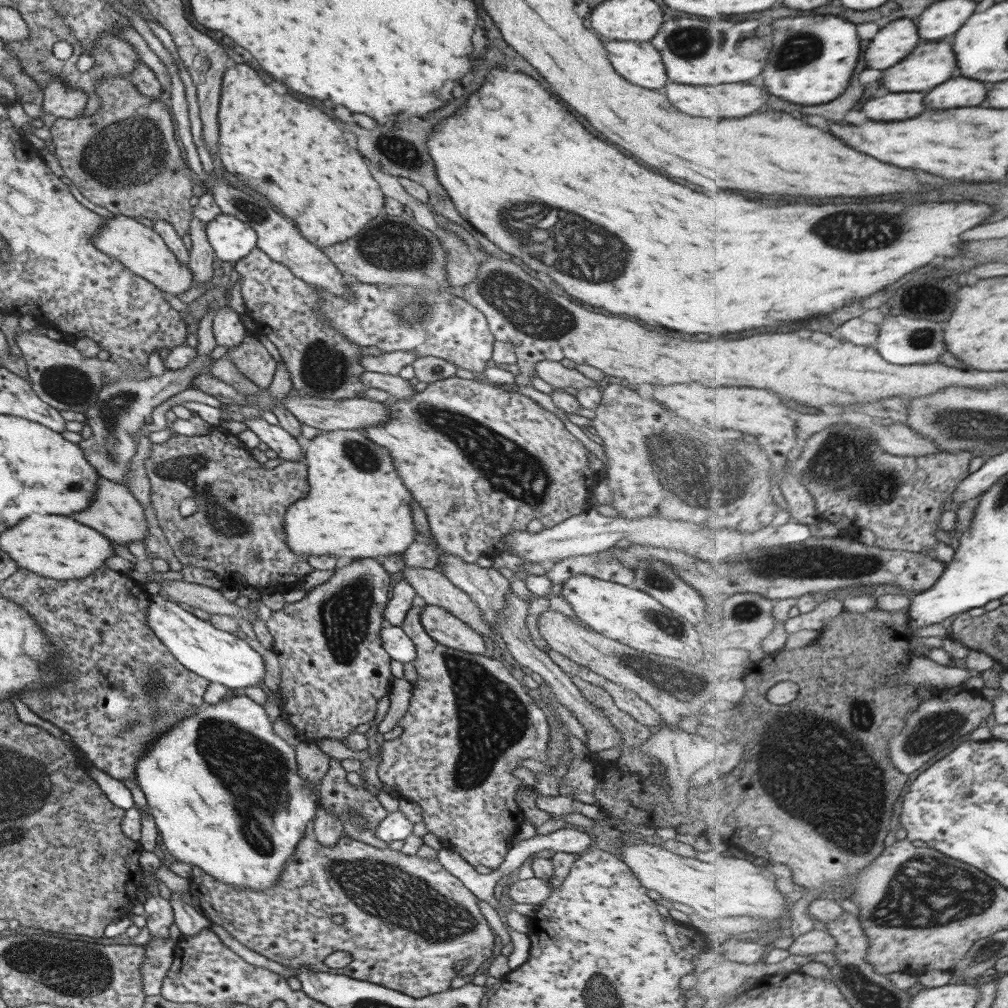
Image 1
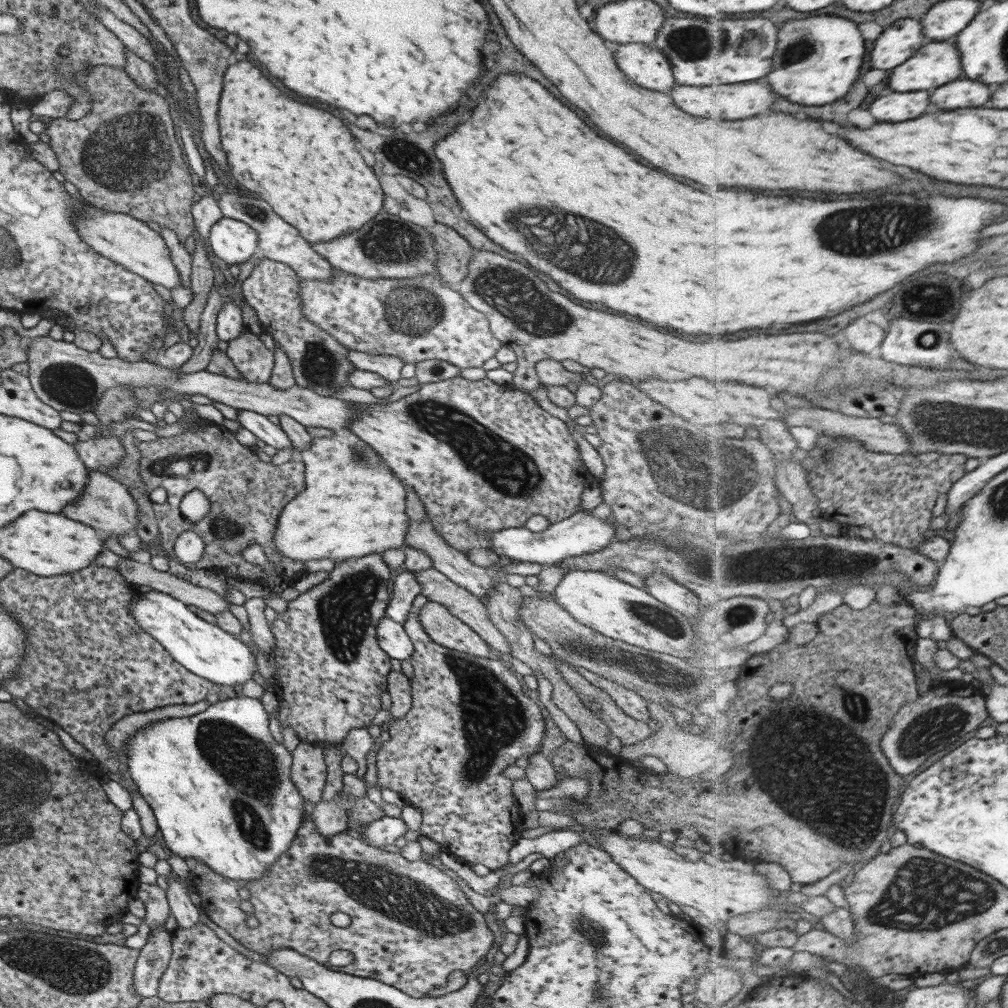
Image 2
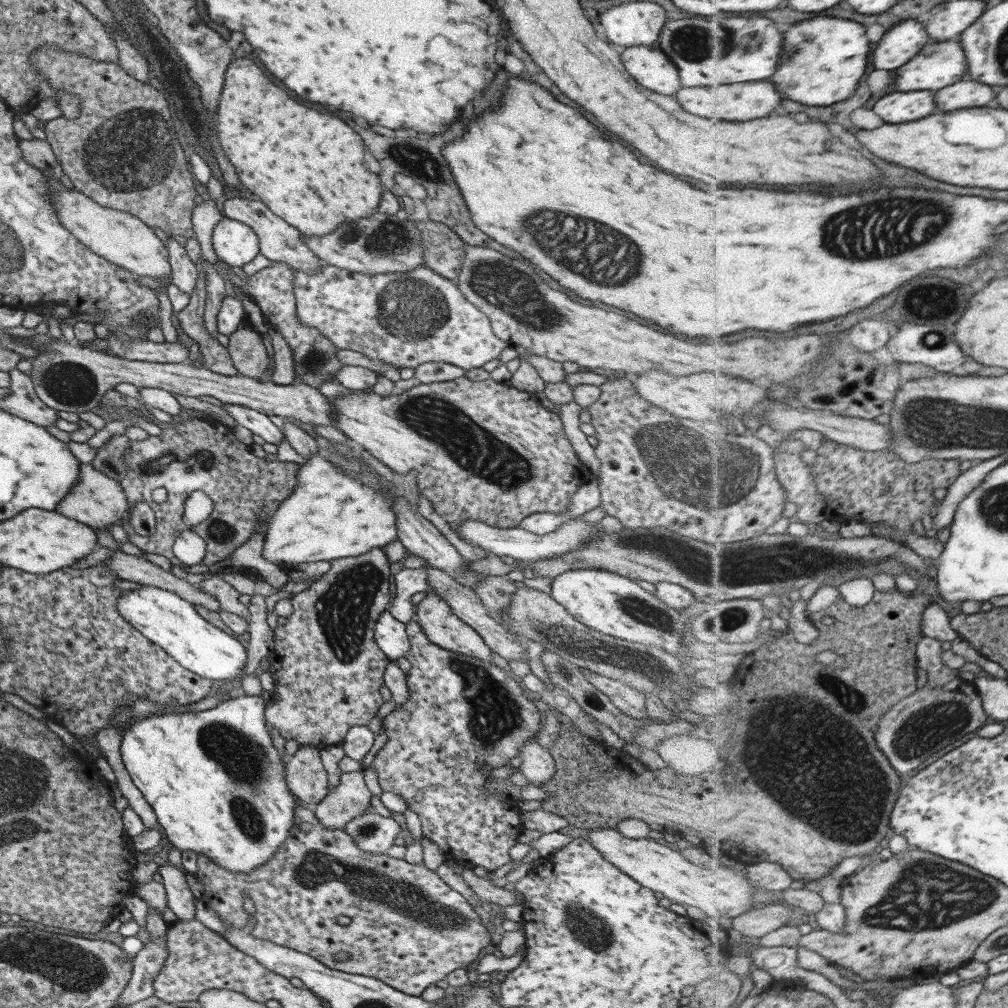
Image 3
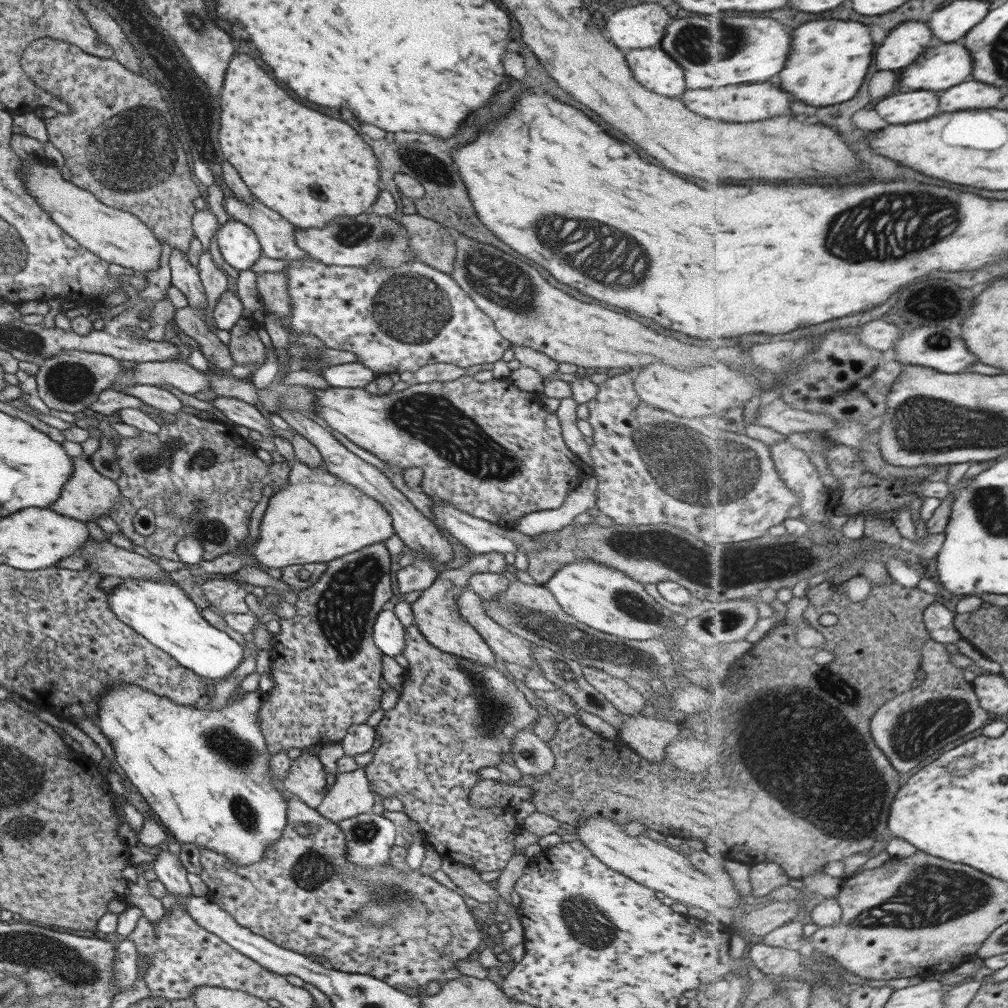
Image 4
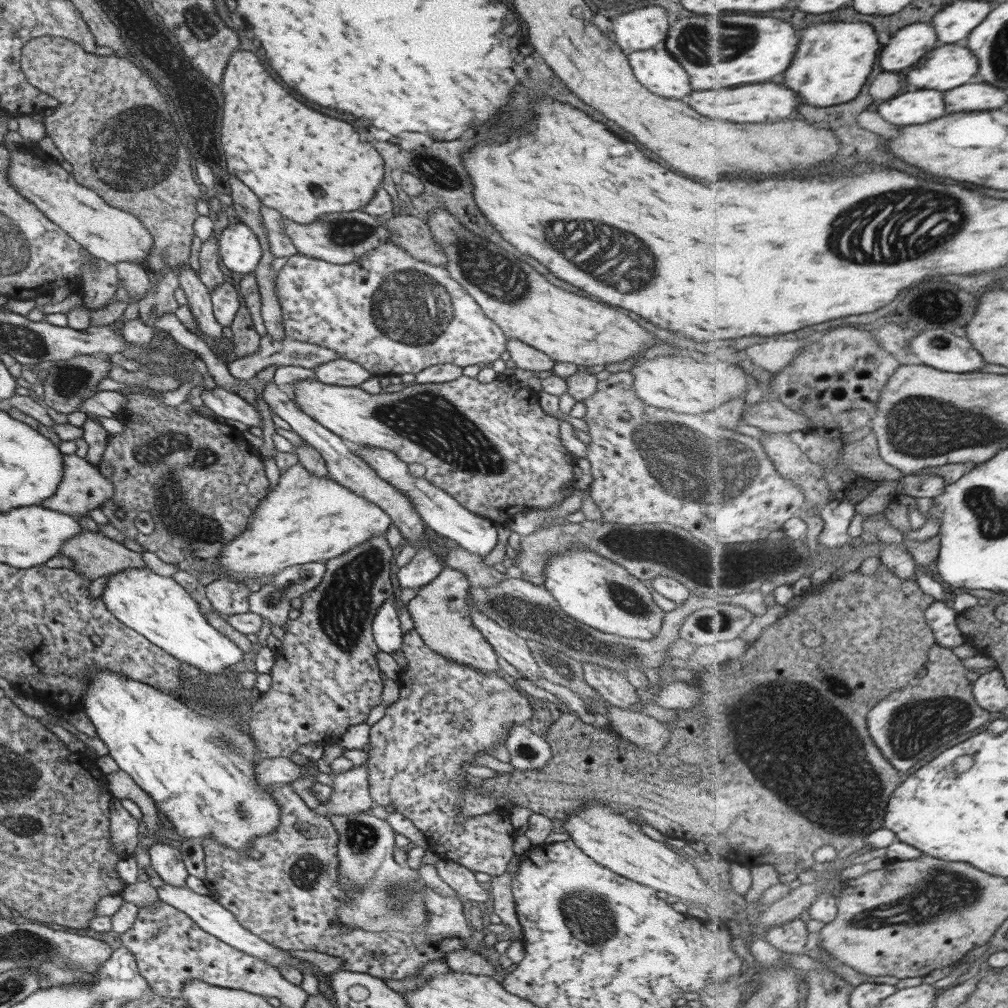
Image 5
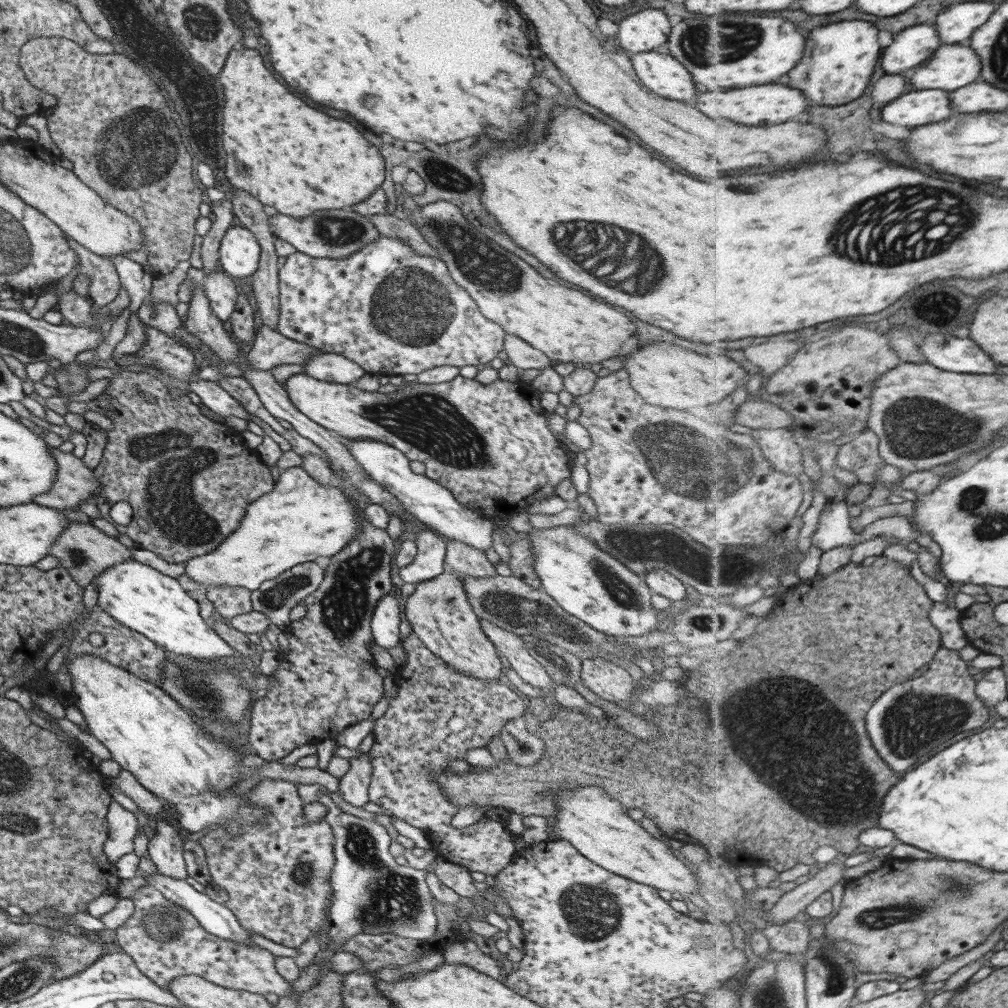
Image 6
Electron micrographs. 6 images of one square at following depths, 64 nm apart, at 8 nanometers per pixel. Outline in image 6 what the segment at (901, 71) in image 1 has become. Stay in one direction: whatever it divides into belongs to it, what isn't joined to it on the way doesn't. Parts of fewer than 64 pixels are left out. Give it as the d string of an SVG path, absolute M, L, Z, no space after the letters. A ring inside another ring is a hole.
M942 46L936 56L918 68L912 84L920 90L960 90L974 84L982 74L982 58L970 46Z

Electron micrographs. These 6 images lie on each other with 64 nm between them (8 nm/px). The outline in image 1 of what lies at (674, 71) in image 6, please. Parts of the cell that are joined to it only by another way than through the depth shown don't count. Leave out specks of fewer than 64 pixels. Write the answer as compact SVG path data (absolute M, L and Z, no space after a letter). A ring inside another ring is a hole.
M604 40L612 66L632 84L648 90L663 90L669 76L662 55L651 42Z

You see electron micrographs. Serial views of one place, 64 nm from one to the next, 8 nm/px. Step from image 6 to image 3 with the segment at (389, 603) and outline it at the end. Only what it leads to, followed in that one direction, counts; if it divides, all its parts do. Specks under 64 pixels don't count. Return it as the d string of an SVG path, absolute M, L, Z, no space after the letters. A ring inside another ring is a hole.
M388 611L378 617L374 638L380 650L383 650L390 660L405 657L410 650L405 624L396 620Z

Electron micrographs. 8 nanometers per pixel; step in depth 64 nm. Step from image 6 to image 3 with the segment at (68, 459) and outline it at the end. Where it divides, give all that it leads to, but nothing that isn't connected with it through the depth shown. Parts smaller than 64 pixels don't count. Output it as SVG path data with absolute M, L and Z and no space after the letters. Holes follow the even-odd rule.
M80 463L80 477L76 486L68 492L64 502L56 508L56 512L70 518L71 520L82 522L92 529L107 531L107 527L112 525L122 526L124 519L131 520L132 510L129 508L128 500L124 495L124 488L115 479L95 470L92 465Z

